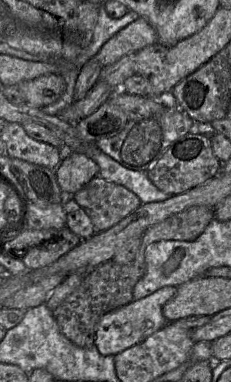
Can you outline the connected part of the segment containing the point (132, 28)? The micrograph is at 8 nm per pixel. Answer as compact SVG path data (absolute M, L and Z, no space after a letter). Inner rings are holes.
M139 17L107 41L91 60L104 68L126 55L134 54L155 43L157 43L155 29L146 19Z

